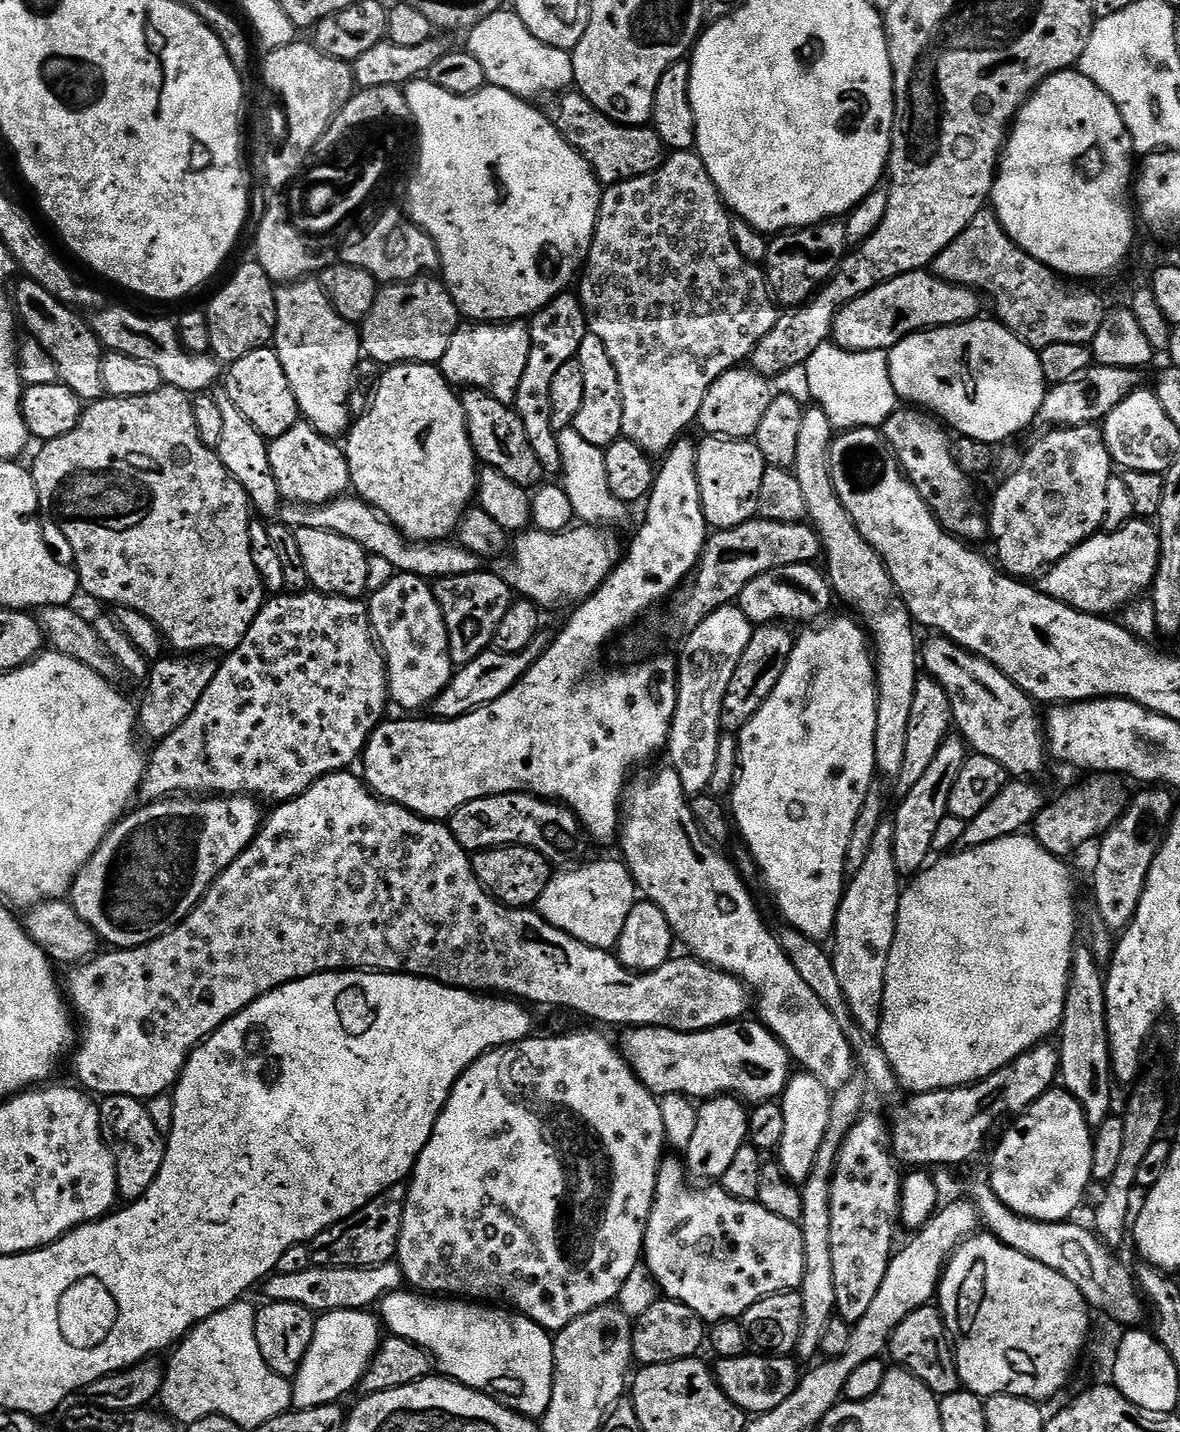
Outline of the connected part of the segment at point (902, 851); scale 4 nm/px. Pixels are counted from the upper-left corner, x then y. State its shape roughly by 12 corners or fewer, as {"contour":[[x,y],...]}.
{"contour":[[945,740],[899,801],[894,862],[915,877],[962,774],[966,745]]}

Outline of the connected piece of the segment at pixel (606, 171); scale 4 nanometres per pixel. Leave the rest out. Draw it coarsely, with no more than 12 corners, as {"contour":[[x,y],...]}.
{"contour":[[575,90],[550,119],[601,185],[664,165],[655,128],[616,124]]}

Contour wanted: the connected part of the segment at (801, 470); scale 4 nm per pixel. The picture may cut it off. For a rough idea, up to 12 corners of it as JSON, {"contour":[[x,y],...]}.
{"contour":[[805,407],[790,470],[828,583],[870,637],[876,771],[906,758],[922,674],[912,615],[830,478],[834,430]]}

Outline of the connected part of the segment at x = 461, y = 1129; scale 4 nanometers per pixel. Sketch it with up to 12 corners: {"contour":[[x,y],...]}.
{"contour":[[600,1032],[461,1074],[395,1259],[555,1334],[641,1263],[660,1100]]}

